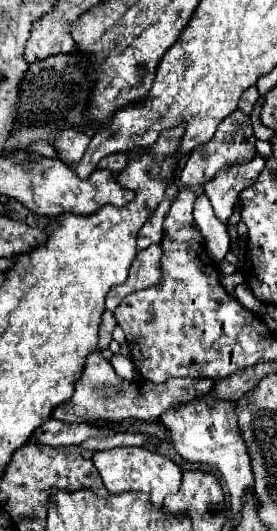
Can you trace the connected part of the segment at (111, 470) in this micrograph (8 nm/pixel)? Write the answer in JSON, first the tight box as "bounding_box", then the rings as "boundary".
{"bounding_box":[92,448,182,508],"boundary":[[[112,448],[104,452],[96,452],[92,462],[98,468],[102,482],[110,494],[144,492],[150,496],[150,504],[154,508],[162,508],[162,500],[168,494],[178,492],[180,482],[182,482],[182,470],[172,460],[156,452],[150,452],[146,448]]]}

